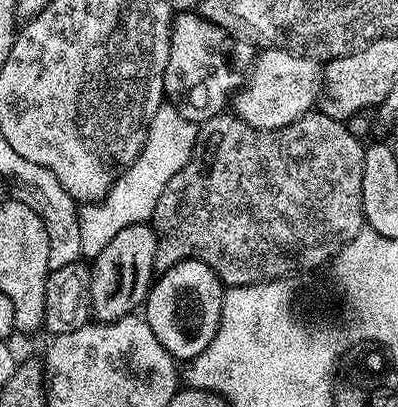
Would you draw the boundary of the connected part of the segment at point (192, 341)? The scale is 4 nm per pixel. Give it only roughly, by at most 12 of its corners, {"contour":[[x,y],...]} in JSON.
{"contour":[[206,263],[153,280],[142,316],[187,363],[210,347],[224,290]]}

